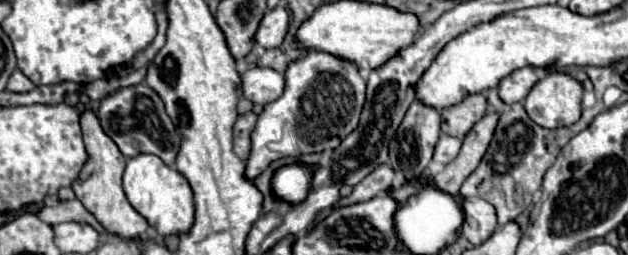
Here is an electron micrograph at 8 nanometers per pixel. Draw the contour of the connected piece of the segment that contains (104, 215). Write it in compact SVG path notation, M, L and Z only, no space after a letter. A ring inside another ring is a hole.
M84 110L80 116L80 124L82 124L82 134L84 134L84 146L88 150L88 162L82 168L78 180L72 184L76 198L84 204L84 208L88 212L94 214L94 218L108 232L118 234L122 238L138 238L140 234L144 234L148 230L148 222L130 206L130 202L126 200L126 194L122 190L122 172L126 168L126 158L122 156L122 152L118 150L114 140L110 140L110 136L106 136L106 132L102 132L96 112Z

